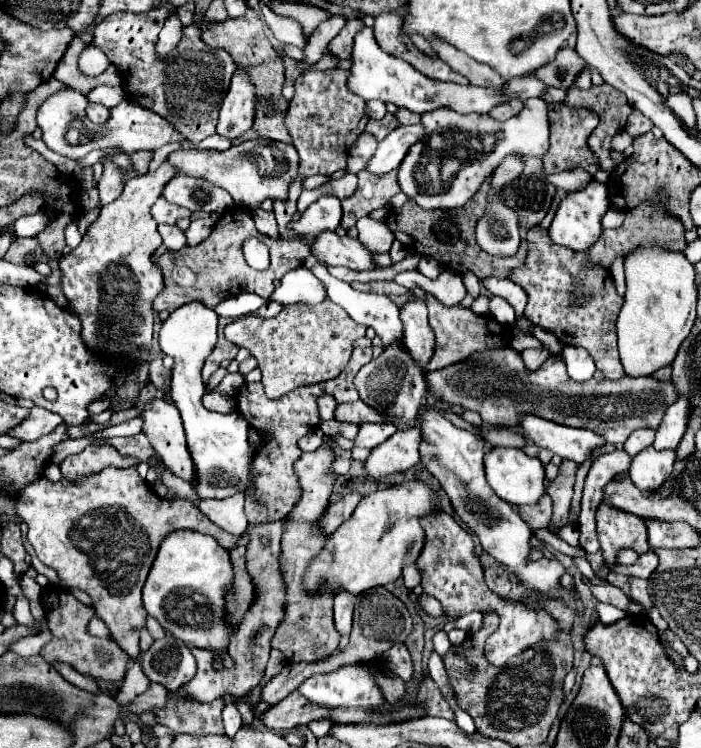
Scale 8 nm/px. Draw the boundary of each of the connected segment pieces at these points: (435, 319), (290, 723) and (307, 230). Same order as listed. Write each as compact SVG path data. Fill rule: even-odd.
M431 293L427 295L427 307L429 307L429 325L435 333L435 353L431 361L427 363L427 371L437 371L455 363L461 363L463 359L469 359L477 351L487 351L487 349L497 349L505 347L511 343L511 327L503 327L491 319L491 329L489 329L489 317L473 313L471 307L463 305L443 305L437 301Z
M293 691L281 703L261 713L261 723L271 731L281 731L281 729L291 731L299 725L307 725L309 721L319 719L321 715L325 715L321 707L313 707L313 703L307 703L303 695L297 695L297 691Z
M321 195L307 211L303 211L299 221L291 221L289 227L297 233L319 235L323 231L335 231L341 223L341 201L333 195Z

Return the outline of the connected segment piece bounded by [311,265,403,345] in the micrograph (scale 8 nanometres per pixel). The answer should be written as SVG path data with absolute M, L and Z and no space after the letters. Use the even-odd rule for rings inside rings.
M315 265L311 267L311 271L325 283L327 287L327 297L341 305L349 317L361 325L367 325L367 327L373 327L377 331L377 335L383 339L383 345L389 345L393 341L403 341L403 323L399 319L399 307L395 305L395 301L389 297L389 295L377 295L377 293L363 293L363 291L357 291L353 289L349 283L345 281L339 281L335 277L329 275L327 267L325 265Z

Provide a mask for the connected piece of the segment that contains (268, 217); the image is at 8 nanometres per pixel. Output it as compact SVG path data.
M255 209L253 211L255 215L255 223L257 223L257 229L261 233L265 233L267 237L273 237L273 239L279 239L279 229L277 229L277 221L275 221L275 215L271 211L263 211L263 209Z

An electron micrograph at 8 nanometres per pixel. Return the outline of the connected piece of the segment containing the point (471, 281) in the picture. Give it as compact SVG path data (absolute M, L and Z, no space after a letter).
M463 271L463 273L461 273L461 279L463 279L467 291L469 291L473 297L477 297L477 295L479 295L479 285L481 285L481 281L477 279L477 275L475 275L473 271Z

